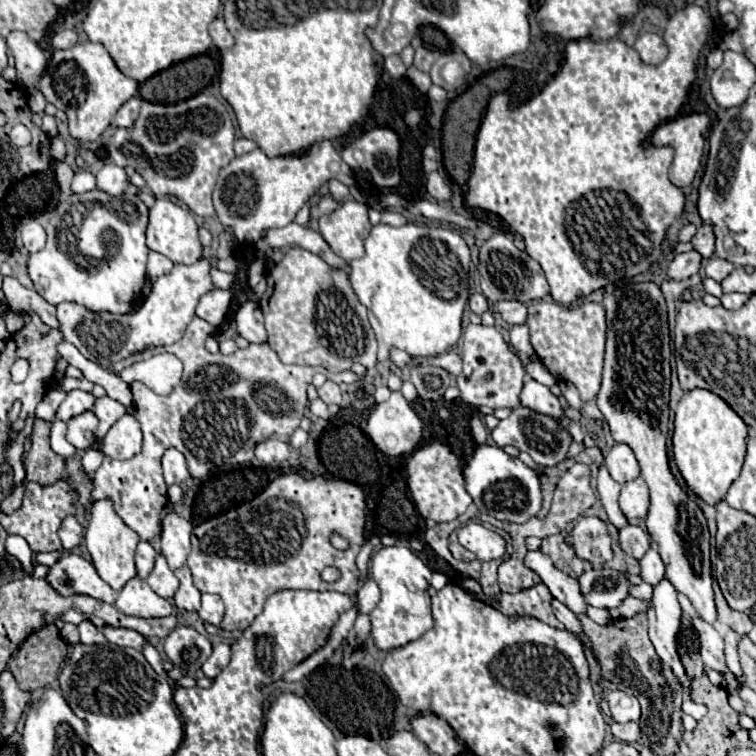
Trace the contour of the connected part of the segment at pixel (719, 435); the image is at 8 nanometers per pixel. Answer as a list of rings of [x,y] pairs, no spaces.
[[[693,389],[679,401],[673,421],[673,461],[687,487],[705,503],[717,505],[739,477],[745,439],[747,425],[719,395],[707,389]]]

